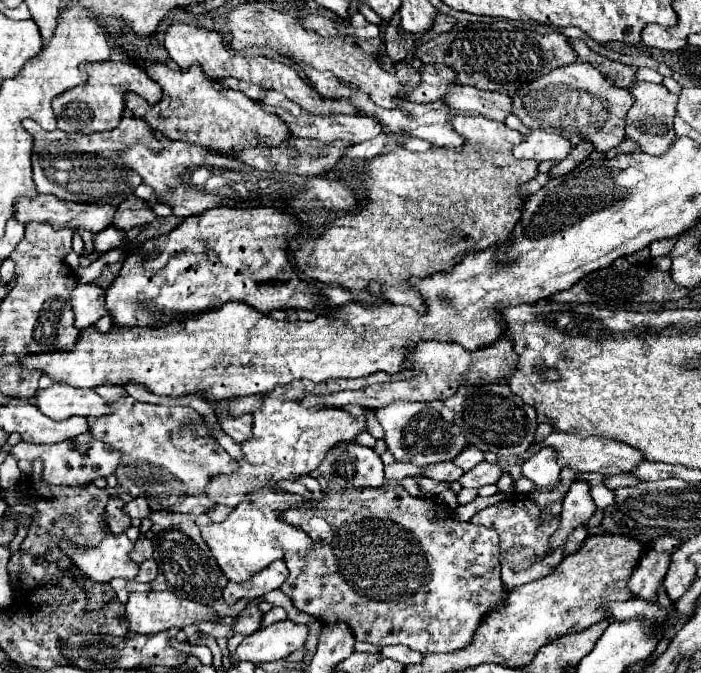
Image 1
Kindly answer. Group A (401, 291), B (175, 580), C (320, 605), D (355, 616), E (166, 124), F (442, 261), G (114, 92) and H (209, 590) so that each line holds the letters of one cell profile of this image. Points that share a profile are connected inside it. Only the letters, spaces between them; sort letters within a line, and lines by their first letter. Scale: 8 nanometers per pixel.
A F
B H
C D
E
G

